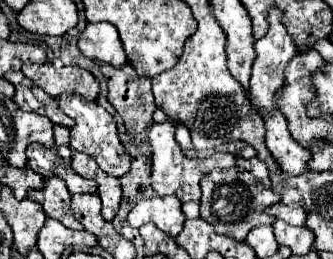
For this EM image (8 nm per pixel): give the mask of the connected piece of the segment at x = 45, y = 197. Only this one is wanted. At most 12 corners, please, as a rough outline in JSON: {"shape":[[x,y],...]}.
{"shape":[[46,179],[42,191],[28,197],[46,217],[68,229],[82,229],[70,211],[70,193],[62,179]]}

